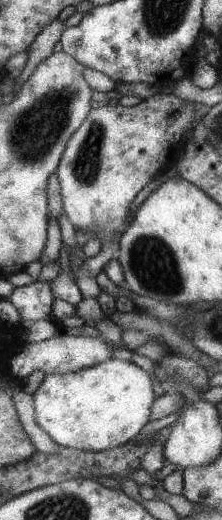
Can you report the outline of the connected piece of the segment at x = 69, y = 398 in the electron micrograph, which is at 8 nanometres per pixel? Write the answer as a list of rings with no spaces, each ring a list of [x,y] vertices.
[[[118,358],[106,359],[98,365],[58,375],[45,375],[40,387],[33,393],[35,421],[58,445],[86,452],[112,449],[137,437],[150,419],[155,400],[153,379],[137,364]]]

